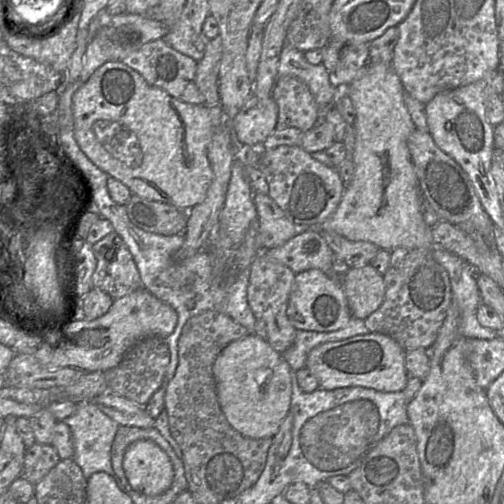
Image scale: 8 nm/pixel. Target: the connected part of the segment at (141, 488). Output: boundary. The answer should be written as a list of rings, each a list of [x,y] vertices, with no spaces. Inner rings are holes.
[[[138,440],[129,445],[123,469],[131,488],[147,496],[163,494],[174,477],[170,458],[151,440]]]

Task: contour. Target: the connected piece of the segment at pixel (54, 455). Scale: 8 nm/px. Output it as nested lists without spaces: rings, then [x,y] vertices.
[[[35,442],[26,448],[21,476],[36,485],[59,461],[60,457],[52,445]]]

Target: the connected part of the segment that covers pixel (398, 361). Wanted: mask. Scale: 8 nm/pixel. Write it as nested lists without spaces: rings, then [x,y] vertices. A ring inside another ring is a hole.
[[[380,333],[358,335],[314,347],[307,356],[307,368],[318,380],[319,390],[364,387],[380,392],[401,392],[408,380],[404,349],[391,337]]]

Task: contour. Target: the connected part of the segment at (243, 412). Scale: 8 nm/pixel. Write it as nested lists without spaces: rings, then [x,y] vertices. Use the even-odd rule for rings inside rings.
[[[249,334],[230,342],[212,366],[218,402],[226,420],[249,439],[272,438],[290,410],[292,370],[269,344]]]

